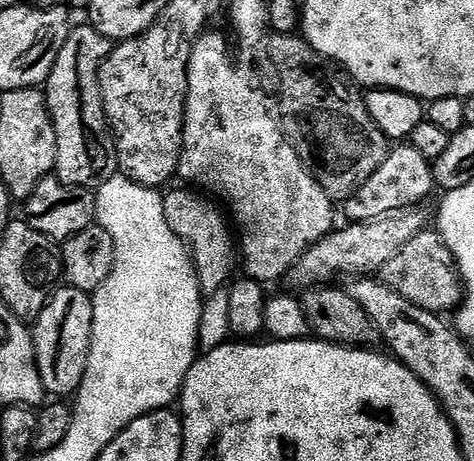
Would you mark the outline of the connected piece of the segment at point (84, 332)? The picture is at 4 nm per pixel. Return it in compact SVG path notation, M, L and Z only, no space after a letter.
M58 287L49 297L49 305L37 316L31 331L39 378L43 378L46 393L53 398L72 397L83 382L83 374L87 374L93 333L92 295L78 288Z

